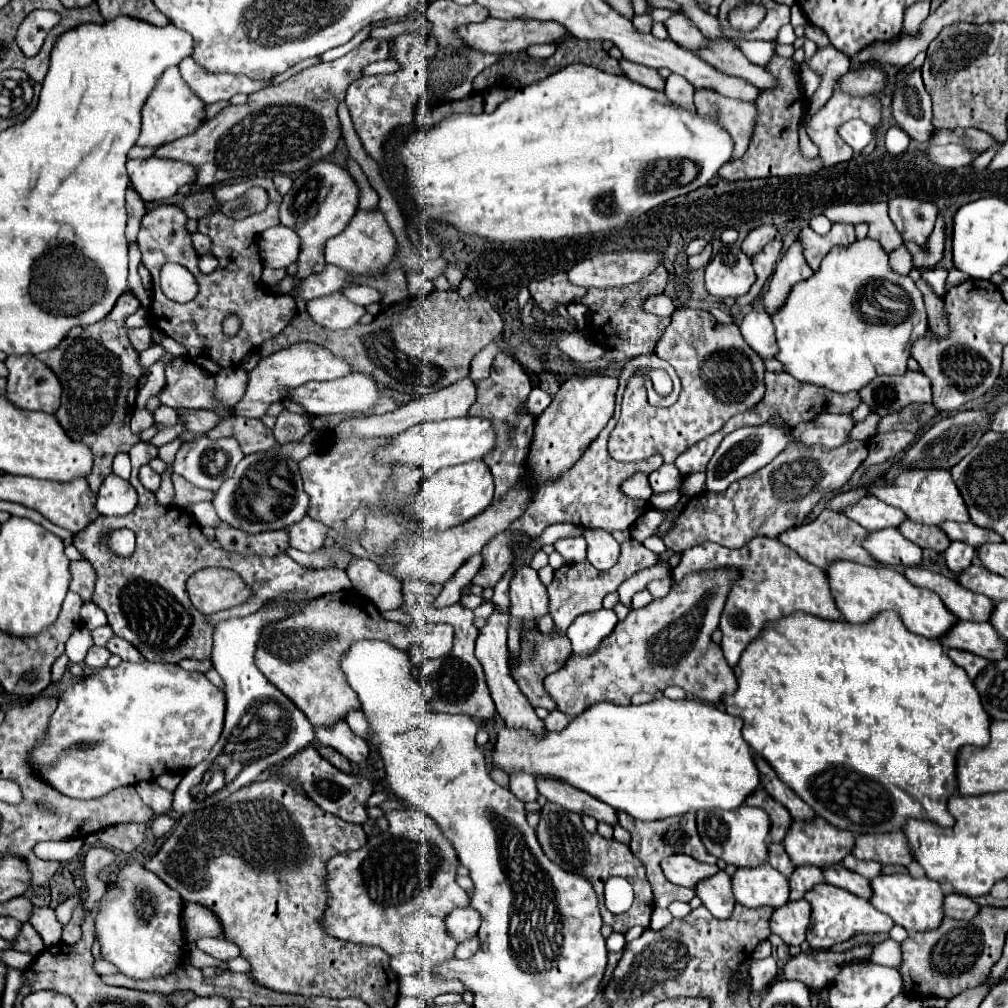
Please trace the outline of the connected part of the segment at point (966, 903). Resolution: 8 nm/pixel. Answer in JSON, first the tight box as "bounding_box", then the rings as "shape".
{"bounding_box":[944,894,978,920],"shape":[[[948,894],[944,898],[944,916],[948,918],[956,918],[956,920],[970,920],[974,918],[978,912],[978,904],[968,898],[968,896],[962,896],[962,894]]]}

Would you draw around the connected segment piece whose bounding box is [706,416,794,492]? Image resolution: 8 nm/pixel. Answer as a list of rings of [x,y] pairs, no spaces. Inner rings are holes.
[[[774,416],[772,420],[768,420],[766,424],[760,426],[744,426],[738,428],[736,432],[728,434],[720,448],[716,450],[716,454],[712,456],[712,460],[708,462],[708,470],[706,470],[706,490],[710,492],[724,492],[732,482],[746,478],[750,474],[754,474],[756,470],[764,468],[770,460],[774,460],[774,456],[778,456],[782,450],[786,450],[792,442],[792,426],[788,426],[780,416]]]

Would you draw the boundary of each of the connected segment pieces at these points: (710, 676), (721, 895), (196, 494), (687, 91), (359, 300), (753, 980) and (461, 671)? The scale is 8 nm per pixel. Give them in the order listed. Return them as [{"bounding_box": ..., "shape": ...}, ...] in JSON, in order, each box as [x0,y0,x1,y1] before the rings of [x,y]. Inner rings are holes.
[{"bounding_box":[544,568,738,716],"shape":[[[734,568],[724,572],[692,572],[682,582],[674,584],[668,596],[660,600],[652,600],[646,608],[630,610],[630,614],[616,624],[612,636],[604,638],[604,644],[592,656],[572,656],[564,662],[564,668],[548,674],[544,678],[544,690],[552,696],[556,706],[568,716],[576,716],[586,710],[592,702],[608,700],[614,704],[630,704],[630,698],[636,692],[658,692],[668,686],[680,686],[690,696],[716,704],[724,694],[732,694],[736,690],[736,678],[728,662],[724,660],[722,648],[712,642],[712,632],[718,626],[720,612],[724,608],[724,600],[730,592],[730,586],[738,572]]]},{"bounding_box":[694,872,734,918],"shape":[[[718,872],[716,876],[710,876],[708,880],[702,880],[694,888],[696,896],[702,900],[702,904],[716,916],[716,918],[728,918],[734,908],[734,896],[730,888],[730,876],[726,872]]]},{"bounding_box":[172,474,212,510],"shape":[[[172,474],[172,484],[174,484],[174,506],[186,510],[196,502],[204,502],[204,500],[212,500],[212,492],[210,490],[200,490],[194,484],[190,484],[188,480],[184,480],[182,476]]]},{"bounding_box":[664,74,694,108],"shape":[[[670,74],[666,78],[666,88],[664,88],[666,96],[676,102],[676,104],[684,104],[688,108],[694,108],[694,102],[692,102],[692,94],[694,94],[694,88],[692,84],[688,84],[688,80],[684,80],[684,76],[680,74]]]},{"bounding_box":[342,284,380,306],"shape":[[[352,284],[348,286],[344,292],[342,292],[350,302],[358,304],[358,306],[366,306],[370,302],[378,302],[380,300],[380,294],[370,288],[370,286],[358,286],[358,284]]]},{"bounding_box":[748,956,778,992],"shape":[[[772,956],[762,958],[762,960],[752,958],[750,966],[748,966],[748,982],[750,982],[752,992],[764,992],[764,990],[768,990],[770,984],[772,984],[772,980],[776,978],[776,974],[778,974],[776,958],[772,958]]]},{"bounding_box":[420,604,496,718],"shape":[[[452,604],[448,608],[442,608],[438,620],[454,626],[454,646],[448,656],[426,660],[420,666],[420,682],[424,686],[424,698],[430,710],[492,718],[492,714],[496,712],[494,700],[486,686],[482,664],[480,660],[476,660],[476,654],[474,654],[474,644],[476,644],[476,638],[480,636],[480,630],[474,626],[474,612],[462,608],[460,604]]]}]

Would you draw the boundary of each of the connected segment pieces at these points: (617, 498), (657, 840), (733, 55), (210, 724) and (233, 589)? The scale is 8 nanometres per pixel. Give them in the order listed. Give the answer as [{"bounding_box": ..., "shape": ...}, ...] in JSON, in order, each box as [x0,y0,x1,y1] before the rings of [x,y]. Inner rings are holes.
[{"bounding_box":[510,354,682,538],"shape":[[[642,354],[638,358],[632,358],[620,372],[620,386],[618,386],[618,402],[616,402],[616,412],[612,416],[612,420],[608,422],[608,426],[598,434],[598,438],[588,446],[588,450],[580,456],[580,460],[562,476],[558,476],[556,480],[546,480],[546,482],[538,482],[538,484],[528,484],[532,488],[532,500],[526,506],[526,512],[516,518],[510,524],[512,532],[522,532],[528,538],[538,538],[542,534],[542,530],[550,524],[556,522],[570,522],[570,524],[578,524],[585,529],[600,528],[607,532],[614,532],[614,530],[628,530],[636,518],[648,510],[648,502],[644,500],[632,500],[628,496],[624,496],[618,486],[624,478],[632,476],[634,472],[642,472],[647,475],[657,470],[663,464],[661,455],[656,454],[648,458],[648,460],[640,460],[640,462],[622,462],[618,464],[616,460],[610,458],[608,450],[606,450],[606,442],[608,436],[612,432],[612,428],[616,426],[616,420],[620,416],[620,404],[622,404],[622,394],[624,388],[628,384],[628,378],[634,376],[634,372],[638,368],[664,368],[674,382],[673,393],[669,396],[658,396],[652,388],[652,382],[646,378],[645,386],[650,405],[657,407],[672,406],[679,397],[682,386],[678,375],[674,368],[664,360],[660,360],[656,354]]]},{"bounding_box":[618,812,716,908],"shape":[[[618,812],[618,820],[620,820],[620,826],[626,828],[632,834],[632,852],[642,860],[642,864],[646,868],[648,882],[652,884],[654,902],[660,908],[668,908],[670,902],[680,900],[676,894],[666,894],[666,878],[662,876],[662,870],[660,870],[660,860],[662,858],[666,858],[670,854],[690,854],[696,860],[702,860],[702,862],[708,862],[708,864],[716,864],[716,858],[706,852],[700,836],[698,836],[696,816],[694,814],[672,816],[672,818],[664,818],[664,820],[656,820],[656,822],[640,822],[640,820],[628,816],[626,812]]]},{"bounding_box":[694,38,776,90],"shape":[[[706,38],[706,40],[708,40],[708,44],[704,48],[700,48],[700,52],[694,52],[704,62],[712,64],[714,68],[718,68],[724,74],[744,78],[760,90],[772,88],[776,84],[776,80],[764,68],[750,64],[748,58],[740,52],[740,48],[736,48],[732,42],[712,40],[712,38]]]},{"bounding_box":[30,662,226,800],"shape":[[[122,662],[116,668],[102,668],[64,690],[52,714],[48,736],[34,748],[30,762],[58,792],[82,800],[100,798],[118,786],[134,786],[168,772],[184,772],[206,760],[220,738],[224,714],[226,696],[204,674],[186,672],[178,664]]]},{"bounding_box":[188,568,252,614],"shape":[[[202,568],[188,578],[188,594],[200,614],[212,614],[244,604],[252,592],[238,572],[226,568]]]}]

